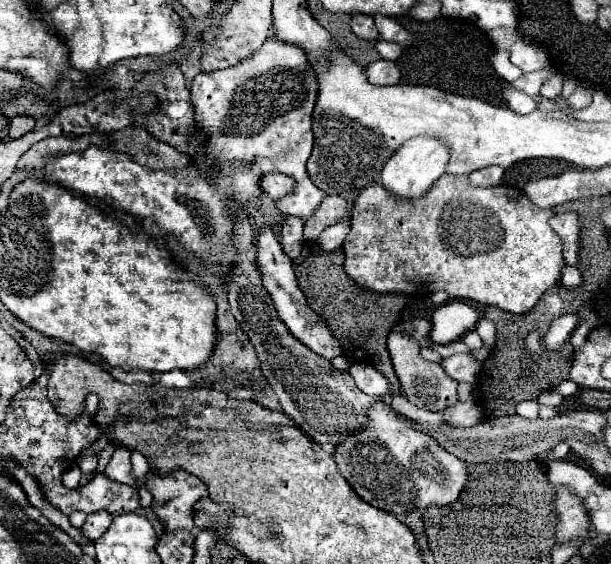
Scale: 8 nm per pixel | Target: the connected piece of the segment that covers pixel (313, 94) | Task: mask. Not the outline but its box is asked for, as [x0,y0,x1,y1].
[43,40,317,284]

